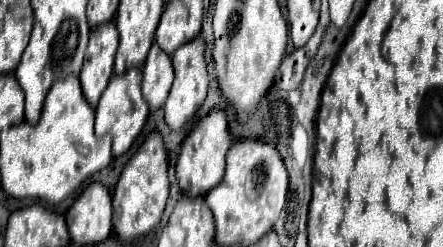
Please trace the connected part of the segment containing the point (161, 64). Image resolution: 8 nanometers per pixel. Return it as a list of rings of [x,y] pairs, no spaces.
[[[156,42],[152,44],[152,48],[148,52],[142,74],[144,74],[142,94],[144,94],[146,102],[150,104],[150,110],[154,112],[164,106],[168,90],[174,80],[170,56],[166,56],[166,52],[162,52],[162,48],[158,48]]]

